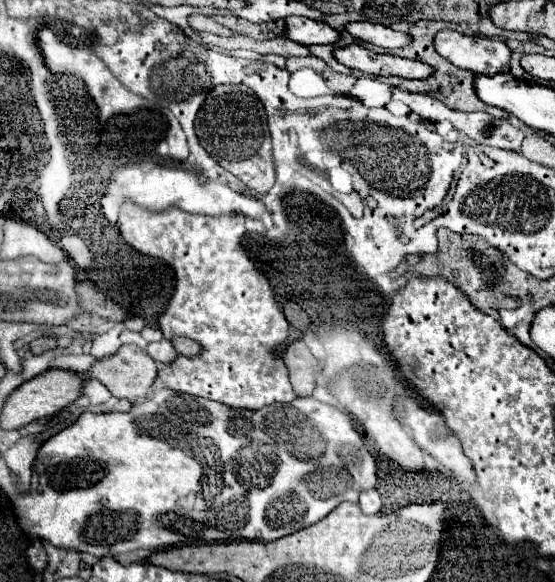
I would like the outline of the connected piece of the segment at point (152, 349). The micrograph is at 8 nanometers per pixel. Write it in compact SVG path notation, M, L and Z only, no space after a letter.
M162 339L158 343L150 343L146 347L146 353L154 359L154 361L160 361L160 363L168 363L168 361L174 361L178 357L176 349L170 345L168 339Z

